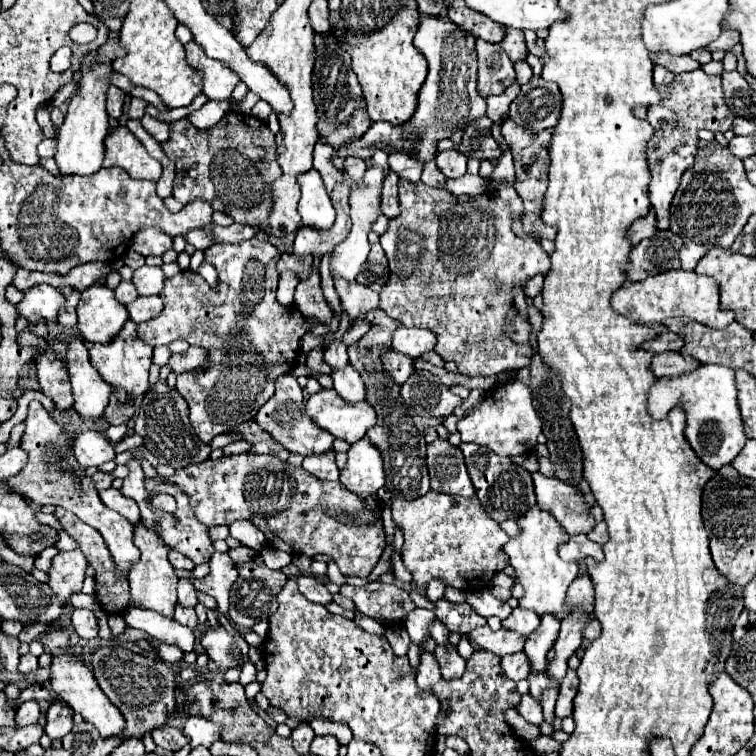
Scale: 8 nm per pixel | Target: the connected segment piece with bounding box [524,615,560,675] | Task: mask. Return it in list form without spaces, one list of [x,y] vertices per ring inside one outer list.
[[[544,615],[538,629],[534,633],[530,633],[530,637],[526,639],[524,653],[530,661],[530,675],[544,673],[546,663],[548,663],[546,653],[552,649],[554,641],[558,637],[558,631],[560,631],[560,621],[556,621],[556,617],[552,617],[552,615]]]

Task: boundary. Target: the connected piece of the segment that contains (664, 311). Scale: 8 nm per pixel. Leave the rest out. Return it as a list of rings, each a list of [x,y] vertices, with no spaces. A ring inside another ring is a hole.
[[[684,269],[656,273],[644,281],[638,281],[638,283],[626,281],[614,293],[612,307],[624,317],[628,317],[636,323],[648,323],[648,325],[662,323],[668,317],[688,317],[688,319],[694,319],[706,327],[722,329],[734,321],[732,311],[720,309],[716,281],[712,277],[702,277],[702,275],[696,275],[694,271],[684,271]]]

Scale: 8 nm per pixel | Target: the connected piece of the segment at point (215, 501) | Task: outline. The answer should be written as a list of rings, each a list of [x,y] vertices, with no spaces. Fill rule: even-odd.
[[[242,453],[222,457],[218,461],[206,459],[200,465],[188,465],[186,469],[176,471],[176,475],[170,477],[170,481],[184,489],[184,493],[188,493],[192,511],[196,513],[200,523],[212,527],[230,525],[236,519],[248,519],[266,535],[266,541],[272,549],[282,549],[290,555],[330,555],[346,577],[368,577],[386,547],[382,519],[376,517],[376,513],[368,507],[366,499],[362,499],[356,493],[350,493],[340,481],[320,481],[308,475],[304,469],[292,467],[286,461],[280,461],[272,455]],[[344,513],[352,517],[352,523],[344,523],[340,519]]]

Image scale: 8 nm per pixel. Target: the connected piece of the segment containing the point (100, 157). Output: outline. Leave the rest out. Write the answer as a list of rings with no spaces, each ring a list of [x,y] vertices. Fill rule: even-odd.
[[[110,39],[106,41],[104,47],[100,47],[100,51],[92,51],[88,53],[84,59],[82,59],[82,77],[80,77],[80,89],[78,93],[72,97],[70,105],[68,105],[68,113],[66,113],[66,119],[64,123],[58,127],[58,133],[56,133],[56,141],[58,141],[58,147],[56,147],[56,163],[58,163],[58,169],[62,175],[76,175],[76,173],[94,173],[102,167],[102,161],[104,161],[104,139],[108,135],[108,113],[106,113],[106,107],[104,107],[104,99],[106,99],[106,91],[108,91],[108,75],[112,73],[112,67],[110,63],[116,59],[116,57],[122,57],[124,51],[120,49],[120,43],[118,39]],[[92,59],[104,59],[102,65],[98,67],[90,67],[90,61]]]

